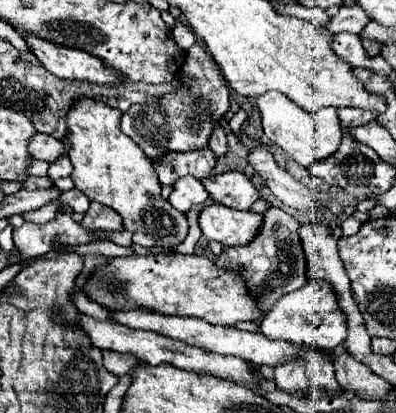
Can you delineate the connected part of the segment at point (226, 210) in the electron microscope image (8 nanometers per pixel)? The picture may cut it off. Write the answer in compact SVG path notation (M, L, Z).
M224 205L204 207L198 215L198 225L204 239L218 241L222 245L246 245L258 233L260 223L260 213L238 211Z

